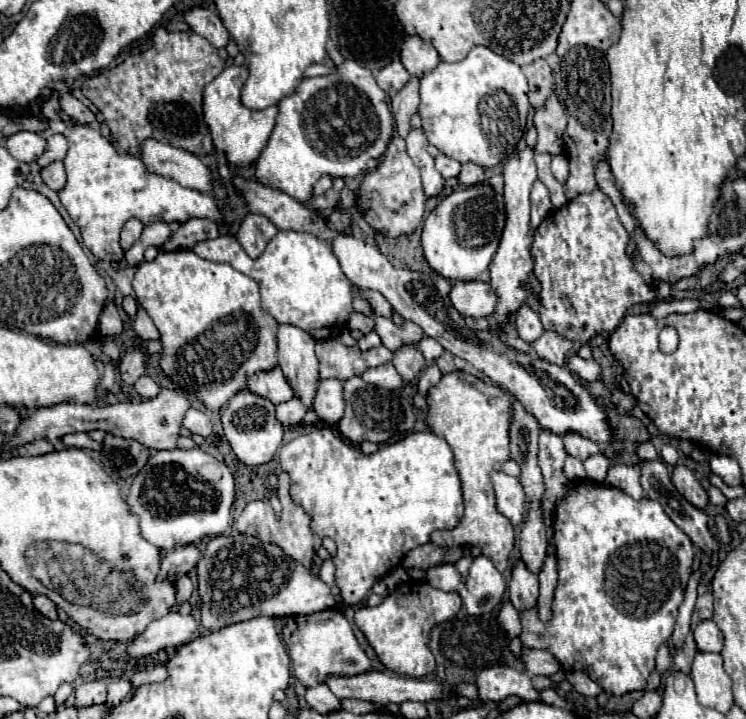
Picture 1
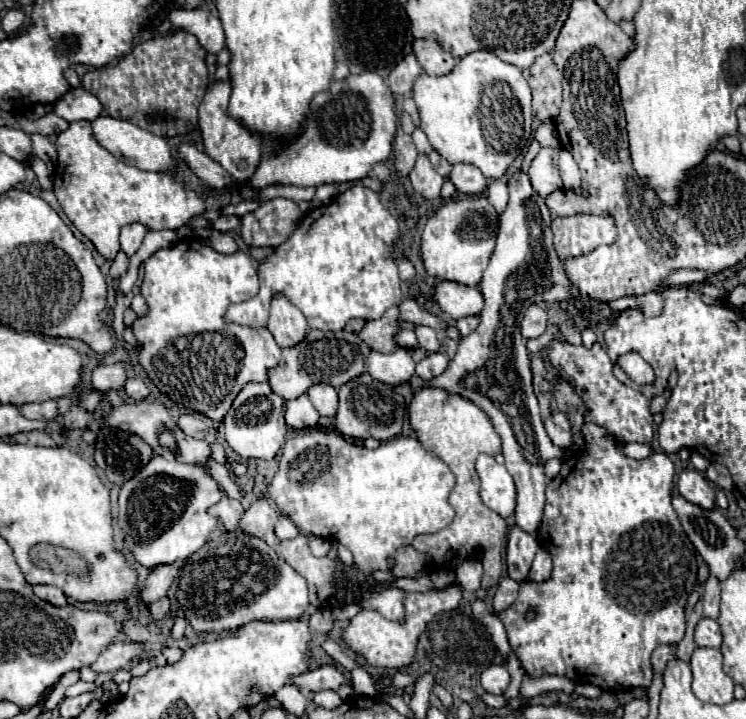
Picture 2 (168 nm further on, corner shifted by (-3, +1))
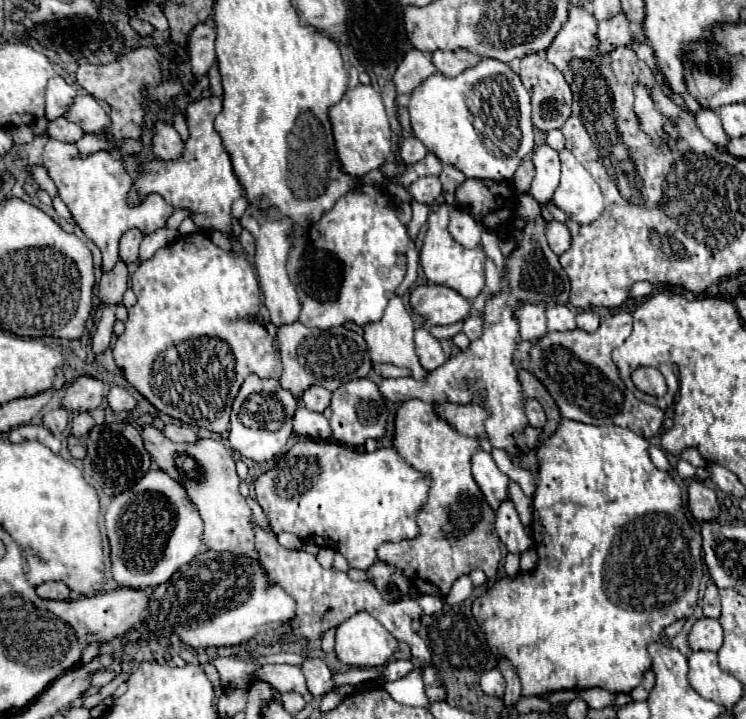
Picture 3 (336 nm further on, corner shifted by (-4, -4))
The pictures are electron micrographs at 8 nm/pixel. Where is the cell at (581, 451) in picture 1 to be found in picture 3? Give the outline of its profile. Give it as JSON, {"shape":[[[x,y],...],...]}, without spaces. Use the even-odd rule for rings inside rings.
{"shape":[[[525,399],[523,409],[525,409],[525,415],[527,415],[527,419],[529,419],[529,423],[533,427],[543,427],[545,425],[545,411],[543,411],[543,407],[541,407],[539,401]]]}

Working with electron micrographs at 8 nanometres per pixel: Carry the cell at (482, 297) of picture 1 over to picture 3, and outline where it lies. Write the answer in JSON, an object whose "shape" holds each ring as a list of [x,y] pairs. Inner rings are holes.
{"shape":[[[445,285],[415,287],[409,305],[413,313],[425,317],[431,325],[451,325],[469,315],[469,301]]]}

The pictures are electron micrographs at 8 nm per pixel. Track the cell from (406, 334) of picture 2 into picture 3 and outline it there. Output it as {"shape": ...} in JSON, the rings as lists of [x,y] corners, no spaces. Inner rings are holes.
{"shape":[[[425,325],[415,331],[415,347],[417,347],[419,361],[427,371],[435,371],[445,363],[445,355],[439,339],[435,339]]]}

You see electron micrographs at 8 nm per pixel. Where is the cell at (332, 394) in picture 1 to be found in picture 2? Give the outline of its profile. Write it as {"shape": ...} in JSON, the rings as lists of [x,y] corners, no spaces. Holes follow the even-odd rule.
{"shape":[[[314,384],[312,388],[308,388],[308,398],[314,404],[314,408],[318,410],[320,416],[326,418],[334,418],[338,412],[338,392],[334,386],[330,384]]]}

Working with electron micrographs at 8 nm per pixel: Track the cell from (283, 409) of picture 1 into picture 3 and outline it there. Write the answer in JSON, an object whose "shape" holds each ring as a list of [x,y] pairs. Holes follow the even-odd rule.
{"shape":[[[303,405],[297,407],[297,413],[293,417],[293,429],[297,435],[311,437],[315,441],[329,441],[332,437],[329,421],[321,413],[309,411]]]}

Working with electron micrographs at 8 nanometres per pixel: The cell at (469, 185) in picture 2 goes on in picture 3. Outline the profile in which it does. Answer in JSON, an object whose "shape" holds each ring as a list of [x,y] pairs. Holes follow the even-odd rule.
{"shape":[[[443,165],[443,171],[441,171],[439,179],[441,179],[441,183],[443,183],[443,191],[455,193],[455,189],[465,181],[465,175],[463,175],[459,169],[451,167],[451,165]]]}

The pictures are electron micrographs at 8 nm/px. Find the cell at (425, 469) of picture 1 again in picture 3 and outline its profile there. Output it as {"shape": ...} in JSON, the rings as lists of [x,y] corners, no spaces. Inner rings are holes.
{"shape":[[[309,437],[297,441],[297,443],[277,461],[277,465],[275,465],[273,469],[261,473],[261,475],[255,479],[255,497],[257,497],[259,505],[263,507],[263,511],[267,513],[269,523],[271,523],[271,527],[273,527],[275,533],[287,531],[287,533],[297,535],[301,541],[319,541],[319,545],[323,545],[323,547],[325,547],[325,545],[333,545],[335,551],[339,551],[339,553],[349,561],[349,567],[353,567],[353,569],[363,569],[363,571],[369,569],[369,567],[375,563],[375,559],[377,559],[377,547],[379,547],[379,545],[383,545],[383,543],[387,543],[387,541],[413,539],[413,537],[419,535],[415,517],[417,517],[419,509],[423,507],[423,503],[427,501],[427,491],[429,491],[429,479],[427,479],[423,473],[415,471],[411,465],[407,465],[407,463],[399,457],[399,453],[397,453],[393,447],[383,447],[383,449],[377,449],[377,451],[373,451],[373,453],[367,453],[367,451],[351,449],[351,447],[341,445],[341,443],[337,443],[337,441],[319,441],[319,443],[315,443],[315,441],[309,439]]]}

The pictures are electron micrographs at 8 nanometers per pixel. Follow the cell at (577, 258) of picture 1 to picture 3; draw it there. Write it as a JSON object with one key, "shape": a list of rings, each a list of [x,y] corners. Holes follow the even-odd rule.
{"shape":[[[551,221],[549,227],[547,227],[547,241],[551,245],[551,249],[561,255],[569,249],[569,243],[571,243],[571,235],[569,235],[569,229],[563,225],[563,223],[557,223],[557,221]]]}

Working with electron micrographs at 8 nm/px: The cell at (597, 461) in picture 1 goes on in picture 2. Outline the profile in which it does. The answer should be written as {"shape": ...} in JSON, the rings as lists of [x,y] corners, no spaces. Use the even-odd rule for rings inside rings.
{"shape":[[[632,442],[632,444],[626,444],[626,446],[624,446],[624,454],[630,456],[630,458],[636,458],[636,460],[642,460],[642,458],[646,458],[646,456],[652,454],[652,448]]]}

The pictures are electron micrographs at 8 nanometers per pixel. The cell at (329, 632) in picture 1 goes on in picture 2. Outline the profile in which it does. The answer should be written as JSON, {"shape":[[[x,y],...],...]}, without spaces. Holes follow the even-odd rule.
{"shape":[[[356,666],[352,672],[352,680],[354,680],[354,688],[356,688],[356,692],[358,694],[362,694],[362,692],[366,692],[370,686],[372,686],[372,682],[370,682],[370,674],[362,668],[362,666]]]}

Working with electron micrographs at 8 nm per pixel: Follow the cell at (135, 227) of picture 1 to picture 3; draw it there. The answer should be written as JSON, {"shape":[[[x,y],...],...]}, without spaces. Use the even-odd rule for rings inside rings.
{"shape":[[[129,229],[123,233],[121,241],[119,241],[119,257],[125,263],[133,263],[139,257],[139,245],[141,245],[143,233],[139,229]]]}

